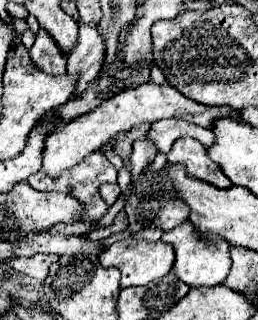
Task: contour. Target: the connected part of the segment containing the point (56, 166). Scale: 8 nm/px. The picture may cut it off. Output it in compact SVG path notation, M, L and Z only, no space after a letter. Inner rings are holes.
M144 83L136 89L126 89L118 95L114 95L110 101L104 101L100 105L100 109L94 109L82 117L76 117L74 121L70 121L70 125L66 125L62 131L54 131L46 137L44 141L44 151L42 151L42 171L48 177L60 177L60 173L64 173L66 169L72 169L74 165L78 165L84 157L88 157L90 153L98 151L100 145L104 145L108 139L112 139L116 133L124 133L134 129L136 125L142 123L156 123L160 119L170 119L170 117L180 117L186 119L190 123L202 125L212 129L216 119L240 119L240 113L236 109L228 109L228 107L208 107L208 105L200 105L188 97L184 97L178 89L174 89L172 85L156 85L156 83Z

